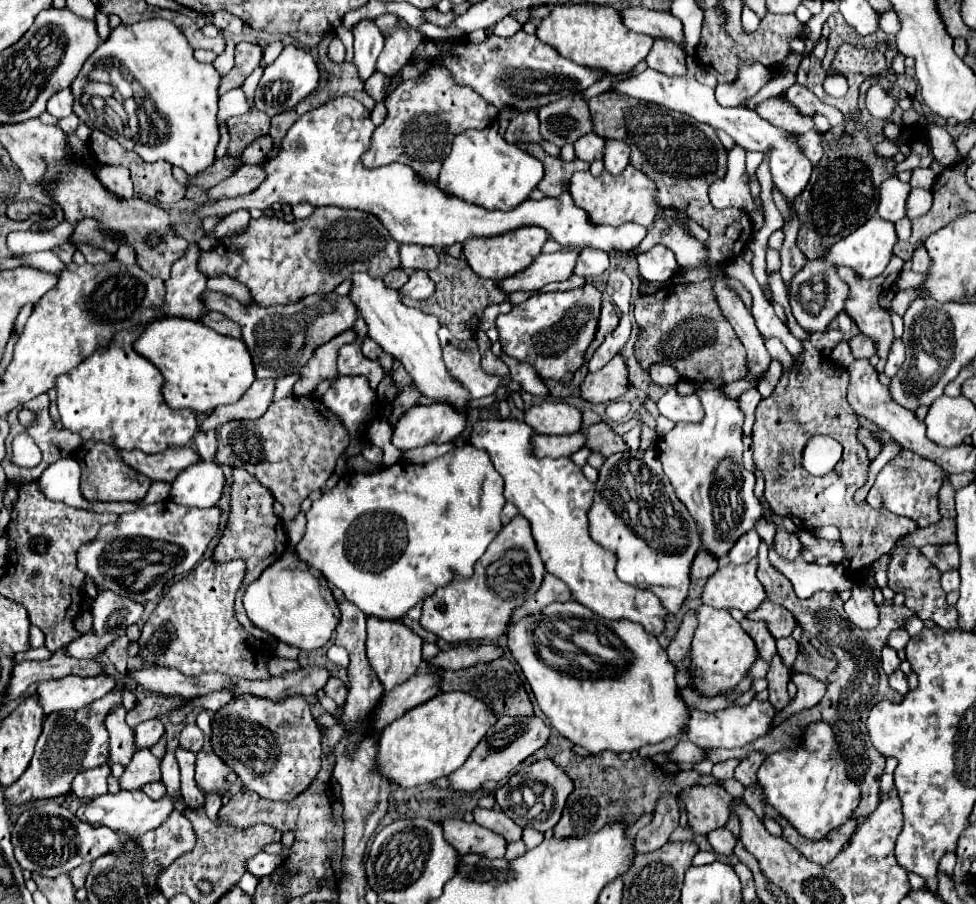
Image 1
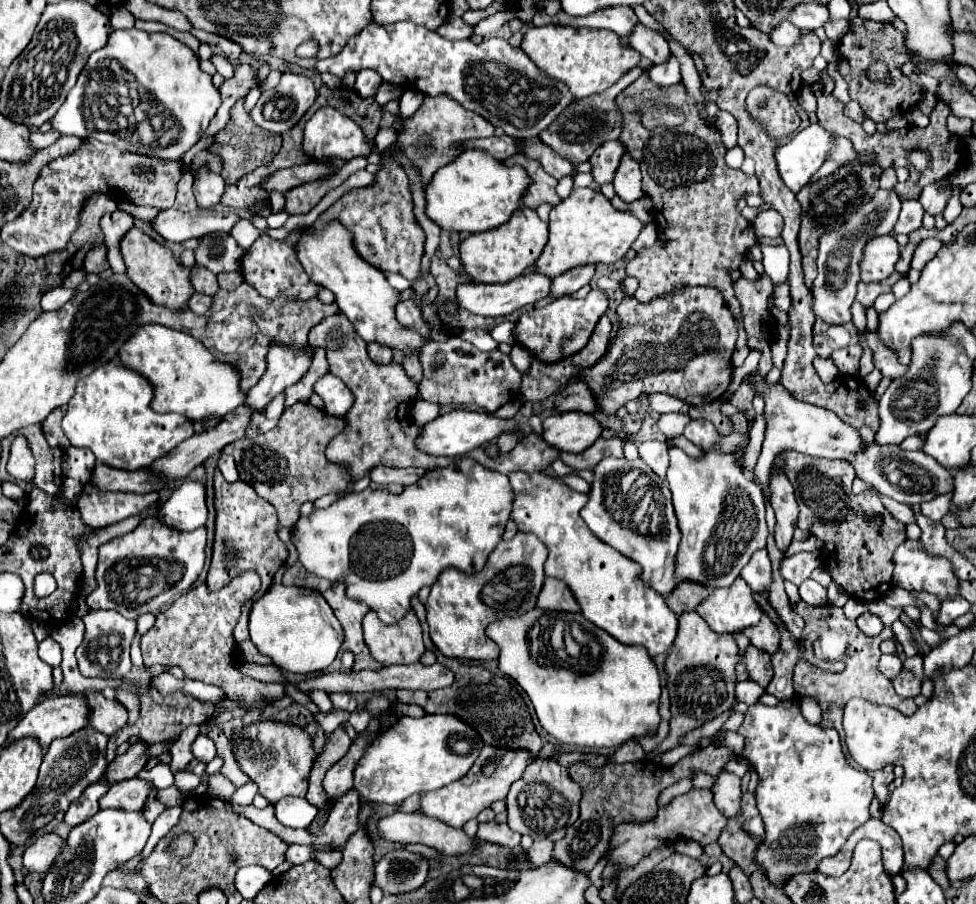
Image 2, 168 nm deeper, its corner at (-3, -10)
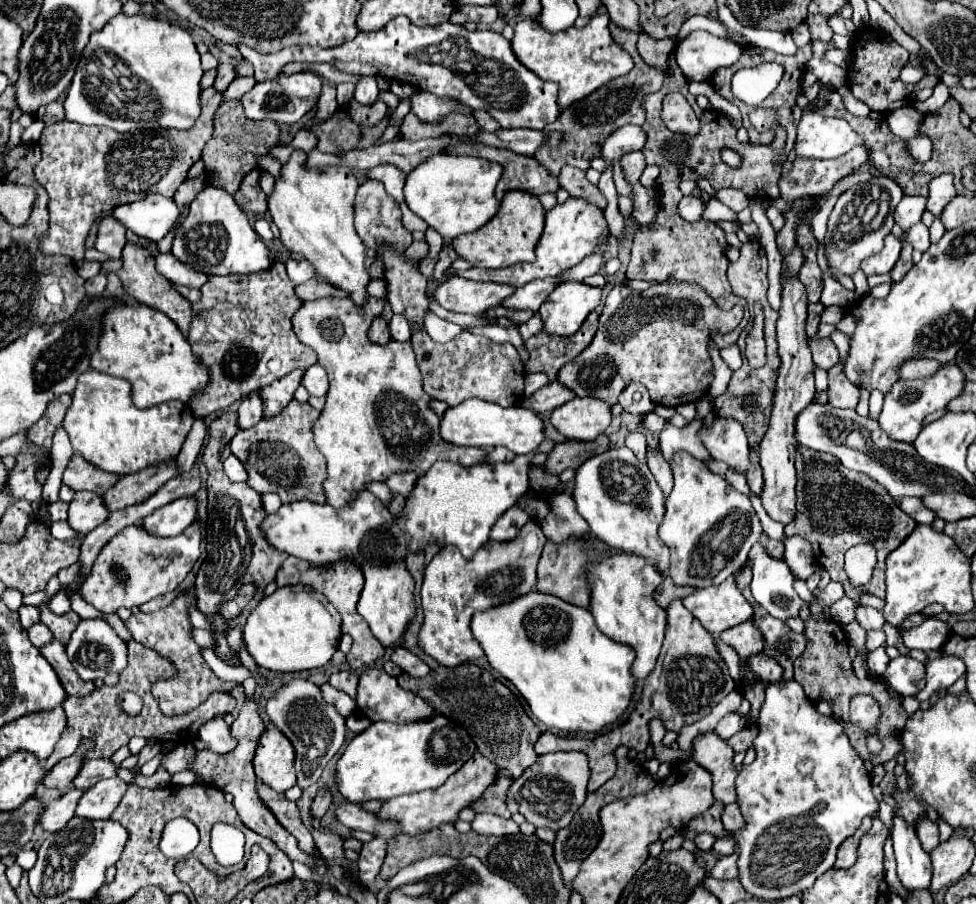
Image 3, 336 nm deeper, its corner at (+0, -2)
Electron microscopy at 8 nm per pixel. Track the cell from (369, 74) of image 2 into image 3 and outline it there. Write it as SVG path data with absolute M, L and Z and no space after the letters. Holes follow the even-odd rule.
M363 76L361 82L357 84L355 88L355 100L359 104L365 104L365 106L371 106L377 102L377 96L379 96L379 88L377 88L377 82L373 76Z

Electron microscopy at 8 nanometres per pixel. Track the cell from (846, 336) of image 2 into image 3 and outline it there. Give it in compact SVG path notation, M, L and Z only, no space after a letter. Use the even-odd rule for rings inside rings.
M821 302L809 304L809 308L807 308L807 336L809 336L809 338L813 338L813 336L817 334L821 312L823 312L823 304L821 304Z

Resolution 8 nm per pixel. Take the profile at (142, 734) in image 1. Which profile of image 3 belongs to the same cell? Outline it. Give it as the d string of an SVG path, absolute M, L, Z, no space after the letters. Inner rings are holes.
M87 760L81 764L79 774L73 780L73 788L87 790L95 782L115 776L115 770L117 770L117 766L111 760Z

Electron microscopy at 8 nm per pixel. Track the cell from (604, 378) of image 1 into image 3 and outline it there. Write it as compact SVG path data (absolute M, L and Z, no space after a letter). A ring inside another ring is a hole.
M555 380L555 382L549 382L547 386L543 386L541 390L533 392L529 396L529 404L531 404L533 412L547 414L547 412L553 412L555 408L563 406L571 398L575 398L575 394L571 394L571 390L567 390L565 386L561 386L561 382Z

